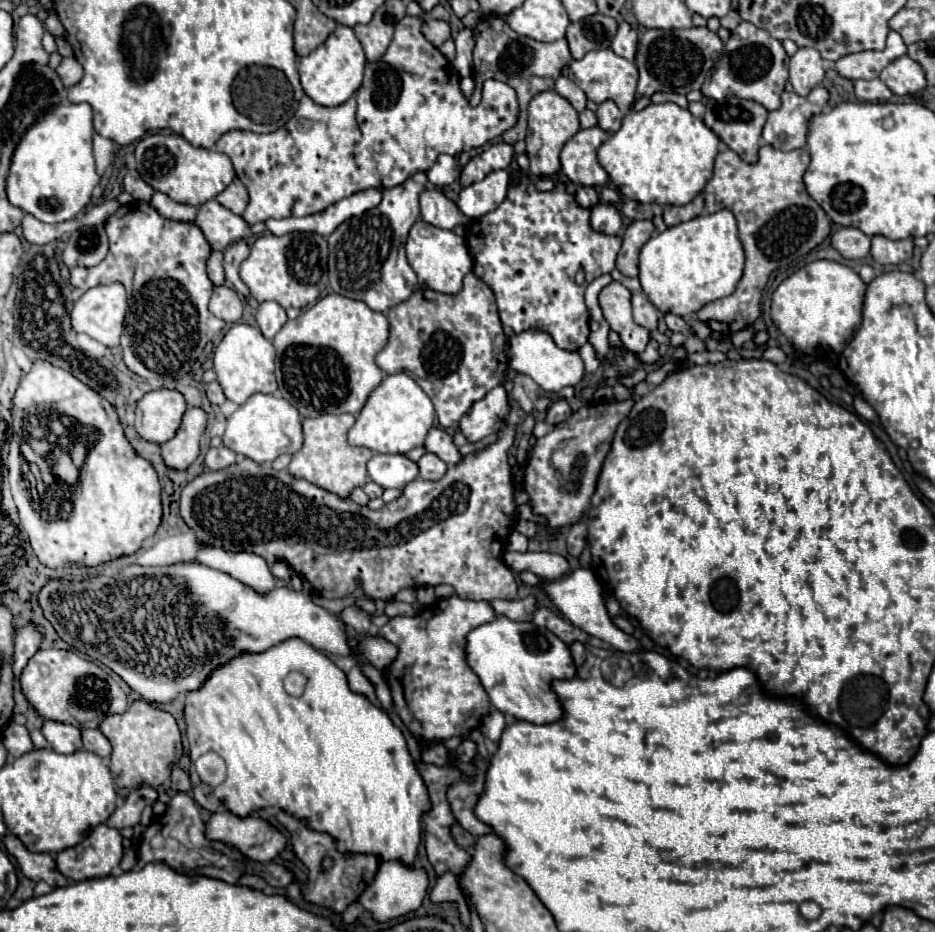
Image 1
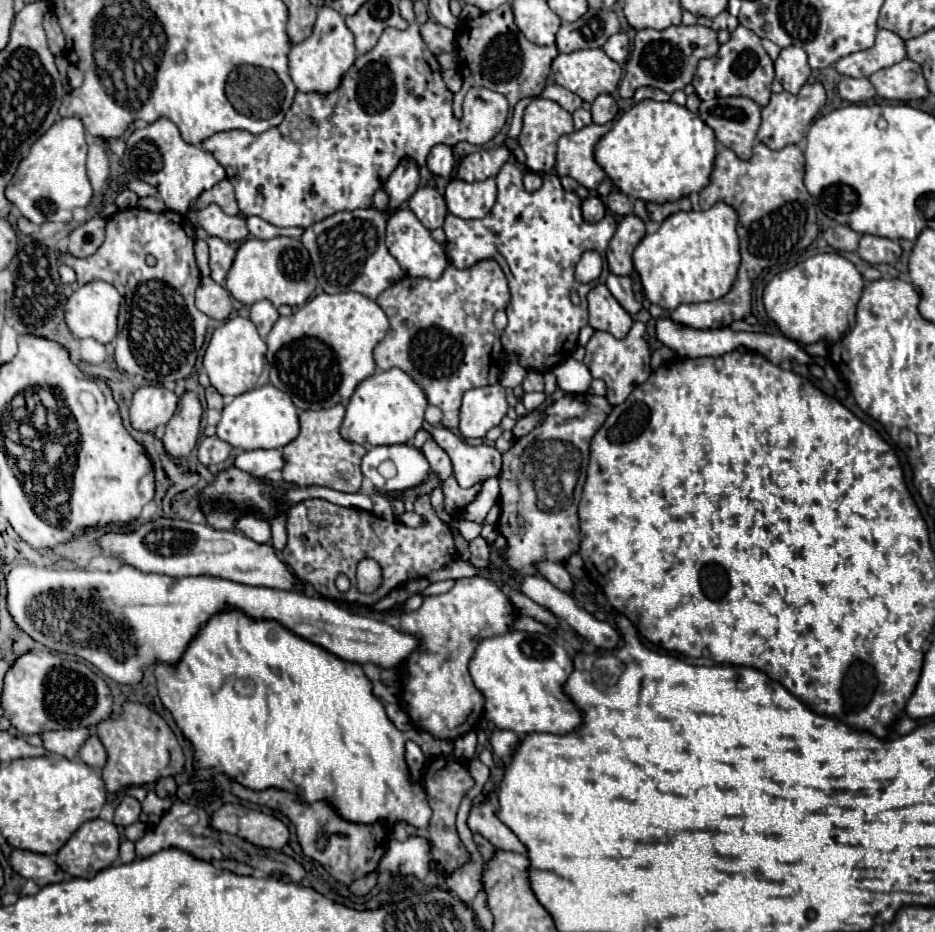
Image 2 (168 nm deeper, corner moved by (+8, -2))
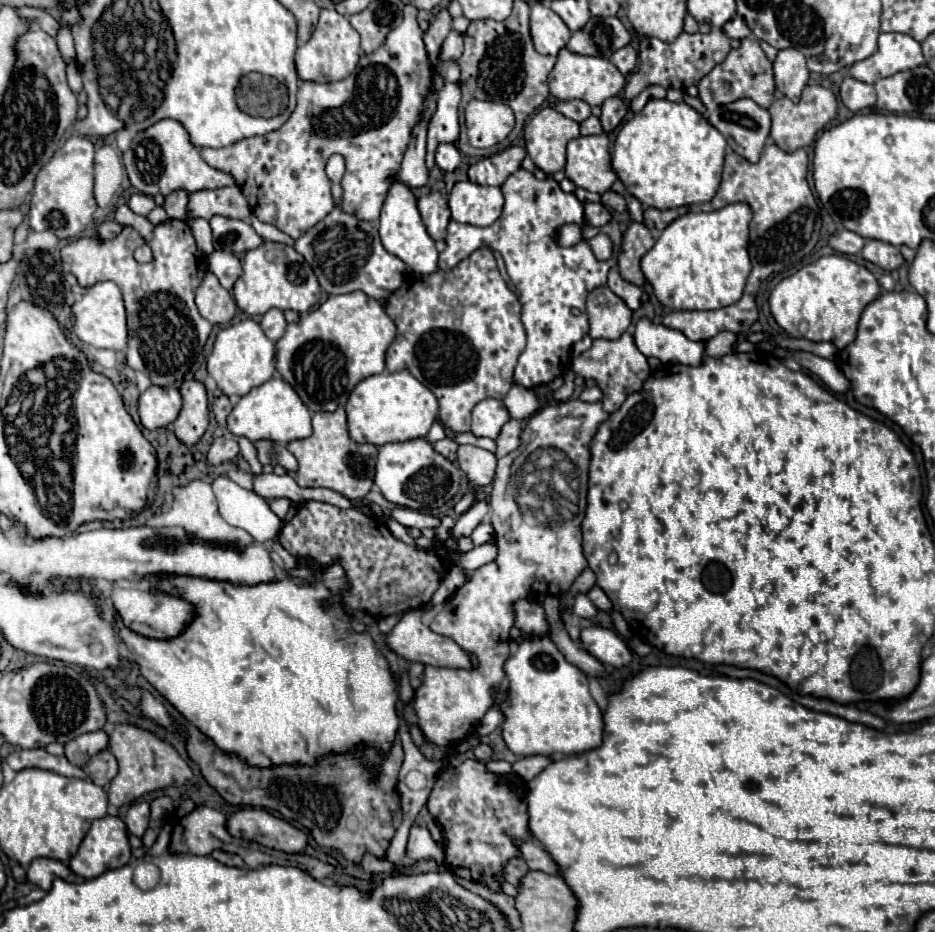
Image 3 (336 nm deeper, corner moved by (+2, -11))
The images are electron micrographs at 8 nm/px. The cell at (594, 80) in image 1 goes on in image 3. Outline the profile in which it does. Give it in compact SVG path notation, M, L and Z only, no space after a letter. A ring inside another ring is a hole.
M563 48L557 56L557 64L549 74L551 94L559 100L583 100L589 106L601 106L607 98L617 96L625 86L625 76L617 70L615 64L599 56L581 56Z

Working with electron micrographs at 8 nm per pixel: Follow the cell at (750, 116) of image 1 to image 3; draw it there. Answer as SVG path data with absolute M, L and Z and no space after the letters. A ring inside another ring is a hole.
M743 98L719 106L709 116L709 122L725 136L733 152L751 164L759 160L771 126L771 118L765 108L757 106L753 100Z

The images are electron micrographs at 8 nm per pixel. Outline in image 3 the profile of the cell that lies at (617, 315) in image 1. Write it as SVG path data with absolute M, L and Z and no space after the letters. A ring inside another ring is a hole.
M607 286L597 288L589 294L587 316L591 338L619 340L619 336L623 336L631 324L631 310Z

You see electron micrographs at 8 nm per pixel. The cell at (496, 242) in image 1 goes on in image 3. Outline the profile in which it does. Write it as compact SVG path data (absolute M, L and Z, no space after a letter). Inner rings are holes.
M519 168L515 174L511 174L505 184L501 186L503 196L505 196L505 206L503 214L487 228L479 226L467 226L451 220L447 228L447 248L439 254L439 270L451 270L455 268L461 260L471 256L477 248L491 248L497 250L503 260L505 260L506 271L509 275L508 286L513 290L518 298L521 298L521 320L527 332L527 346L519 356L519 364L515 366L515 384L521 384L525 388L549 384L557 376L563 376L567 368L571 368L571 346L579 342L587 332L589 332L589 322L587 322L587 296L595 288L603 288L607 284L607 272L617 264L617 252L621 246L621 228L617 220L611 220L609 224L601 228L592 227L585 224L584 221L584 204L577 200L575 194L565 194L559 184L553 178L537 180L531 172ZM565 224L579 224L582 228L583 240L571 248L565 248L557 242L557 232ZM597 234L607 234L613 242L613 256L605 262L599 262L589 246L589 240Z

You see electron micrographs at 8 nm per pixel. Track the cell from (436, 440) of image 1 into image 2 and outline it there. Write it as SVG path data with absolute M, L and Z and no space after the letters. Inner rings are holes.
M427 421L423 427L451 457L455 479L461 487L473 487L501 473L501 453L491 445L471 445L445 427L433 427Z

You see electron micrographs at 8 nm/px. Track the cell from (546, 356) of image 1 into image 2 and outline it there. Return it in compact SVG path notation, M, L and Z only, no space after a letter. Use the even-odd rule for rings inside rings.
M567 359L565 363L561 363L561 367L555 367L553 373L557 377L557 387L567 393L587 393L593 379L589 369L575 359Z

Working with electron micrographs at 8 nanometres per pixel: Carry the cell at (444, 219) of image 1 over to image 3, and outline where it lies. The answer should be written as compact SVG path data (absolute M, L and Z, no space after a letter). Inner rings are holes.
M431 192L417 200L417 208L429 236L433 240L443 240L447 234L447 224L451 220L451 210L447 200L439 192Z

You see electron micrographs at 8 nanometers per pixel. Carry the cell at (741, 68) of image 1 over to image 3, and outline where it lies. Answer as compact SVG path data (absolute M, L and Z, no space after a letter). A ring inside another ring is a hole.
M743 38L741 46L737 50L731 50L727 54L727 58L717 64L699 84L699 98L705 104L707 112L713 112L717 106L721 104L729 104L735 102L739 98L751 98L753 102L757 102L761 108L769 108L775 92L775 80L773 80L773 66L767 60L767 56L763 54L759 40L751 40L751 38Z

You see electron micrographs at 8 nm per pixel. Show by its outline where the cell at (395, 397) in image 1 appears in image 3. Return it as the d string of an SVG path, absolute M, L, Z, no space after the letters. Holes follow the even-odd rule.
M407 370L401 372L381 372L375 376L369 376L365 380L361 380L355 390L351 392L347 404L347 418L349 418L349 436L351 440L359 442L359 444L375 444L375 446L383 446L389 442L407 442L407 440L415 440L415 438L423 438L427 436L431 424L437 418L437 398L433 396L433 392L429 388L425 388L419 380L415 380Z

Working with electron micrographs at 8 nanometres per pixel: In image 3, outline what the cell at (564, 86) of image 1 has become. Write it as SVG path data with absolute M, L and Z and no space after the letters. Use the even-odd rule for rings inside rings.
M559 100L559 102L555 102L555 110L575 122L583 122L591 116L591 106L583 100L569 100L569 102Z

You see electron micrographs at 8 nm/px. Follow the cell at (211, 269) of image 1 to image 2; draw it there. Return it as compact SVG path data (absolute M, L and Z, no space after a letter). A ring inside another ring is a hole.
M195 241L195 257L201 269L201 275L209 275L209 245L207 241Z

